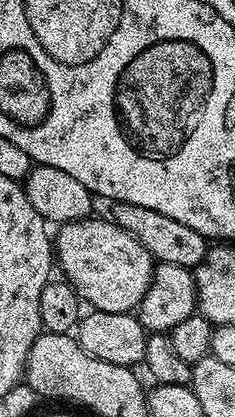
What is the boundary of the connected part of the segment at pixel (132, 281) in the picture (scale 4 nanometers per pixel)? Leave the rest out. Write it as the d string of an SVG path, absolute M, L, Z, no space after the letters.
M90 215L83 221L72 221L60 226L55 233L55 261L62 269L64 280L68 281L77 291L78 297L90 310L115 311L116 313L133 313L138 303L147 295L153 278L153 256L123 227L119 227L112 219L100 221L97 215Z

